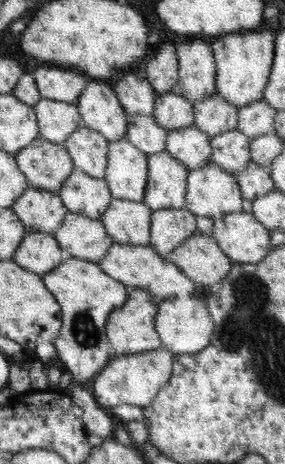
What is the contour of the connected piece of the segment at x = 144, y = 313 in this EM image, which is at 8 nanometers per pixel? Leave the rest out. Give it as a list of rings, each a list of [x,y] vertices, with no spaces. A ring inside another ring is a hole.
[[[129,288],[124,306],[115,308],[109,315],[106,324],[106,336],[110,341],[114,355],[133,355],[160,349],[162,341],[155,329],[157,300],[147,288]]]

